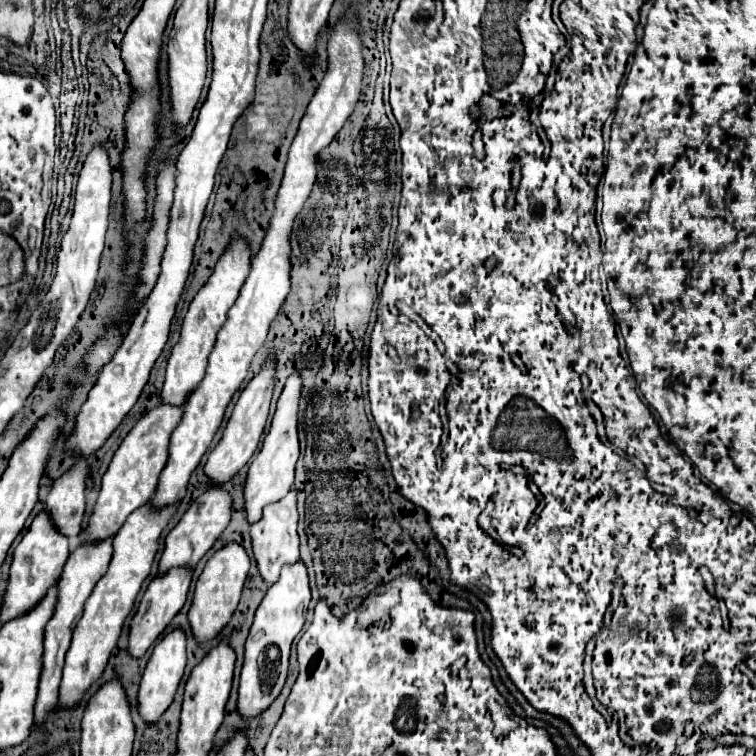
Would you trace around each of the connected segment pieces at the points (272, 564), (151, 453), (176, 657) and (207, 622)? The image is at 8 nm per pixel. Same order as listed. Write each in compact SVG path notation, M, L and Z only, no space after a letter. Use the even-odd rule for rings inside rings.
M292 488L282 500L266 506L264 516L252 524L250 528L250 536L252 536L252 550L254 550L254 558L258 562L260 574L268 584L274 584L278 580L280 568L284 564L296 562L300 558L300 536L298 536L298 492L296 488Z
M158 404L148 414L144 414L138 424L128 432L128 436L122 440L120 448L116 450L106 474L102 476L102 490L98 496L98 502L94 506L94 512L90 516L84 542L90 540L102 540L108 536L114 536L124 520L142 504L146 504L158 486L160 472L164 470L168 462L168 444L172 430L180 424L186 404L174 406L174 404Z
M176 628L164 634L164 638L154 646L152 656L146 664L146 670L142 674L140 692L138 692L138 708L146 722L156 722L160 714L170 706L178 688L178 682L184 674L184 666L186 666L186 632L182 628Z
M230 542L230 544L222 546L206 562L206 568L202 570L202 574L196 582L194 600L192 600L192 608L188 614L192 632L198 642L206 642L206 640L214 638L230 622L230 616L238 606L240 592L242 592L244 580L248 576L248 570L250 570L250 558L246 554L244 546L238 542Z

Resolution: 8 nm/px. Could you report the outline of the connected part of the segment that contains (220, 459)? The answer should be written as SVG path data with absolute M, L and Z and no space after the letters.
M270 348L266 354L266 360L262 362L260 372L248 382L248 386L242 390L232 416L226 424L224 436L218 442L218 446L212 450L212 454L208 456L208 462L204 466L204 472L212 478L214 484L222 484L226 480L230 480L256 452L258 442L264 434L266 428L266 420L268 420L268 412L270 412L270 400L272 400L272 388L274 388L274 378L276 378L276 366L278 366L278 356L276 356L276 348Z

